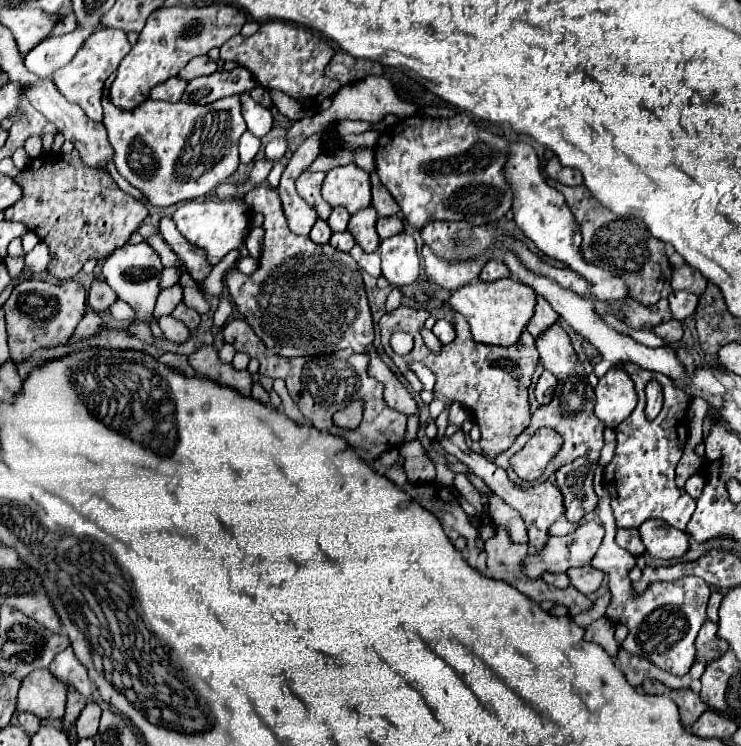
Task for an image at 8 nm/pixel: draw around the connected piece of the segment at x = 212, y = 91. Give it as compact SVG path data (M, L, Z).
M235 68L229 72L217 70L215 74L191 80L181 96L181 102L205 106L205 104L211 104L225 96L249 92L255 86L259 86L259 84L247 68Z

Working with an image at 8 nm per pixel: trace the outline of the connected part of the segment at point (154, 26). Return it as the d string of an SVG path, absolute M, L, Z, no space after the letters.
M211 4L203 8L173 6L155 10L139 34L137 44L117 68L117 78L111 84L111 102L117 108L133 110L149 98L153 86L177 76L191 58L207 54L211 48L221 48L231 36L239 34L245 20L245 12L231 4Z

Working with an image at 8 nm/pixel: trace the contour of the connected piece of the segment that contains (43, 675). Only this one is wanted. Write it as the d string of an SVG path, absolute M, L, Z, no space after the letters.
M37 670L23 678L17 696L17 710L45 718L63 718L65 714L65 682L57 680L49 670Z

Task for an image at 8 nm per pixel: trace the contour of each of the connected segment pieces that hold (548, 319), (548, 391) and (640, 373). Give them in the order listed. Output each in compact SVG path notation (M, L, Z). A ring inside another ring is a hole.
M537 296L537 304L535 304L535 314L533 318L529 320L527 324L527 330L533 338L537 338L545 328L549 328L551 324L557 322L557 312L551 308L551 304L543 298L543 296Z
M543 372L543 376L539 378L537 382L537 388L535 388L535 394L537 394L537 402L539 404L549 404L551 398L553 398L553 392L555 392L555 386L557 386L557 378L551 374L551 372Z
M623 364L637 388L637 402L635 410L627 420L623 420L617 432L617 450L611 464L605 468L605 484L611 492L611 508L615 516L617 528L639 528L649 518L665 520L669 526L685 530L693 510L695 500L675 484L675 468L683 454L687 442L687 408L691 396L683 390L677 390L669 378L663 374L653 374L647 370L639 370L639 366ZM649 380L657 380L663 388L663 410L655 420L645 418L645 384Z

